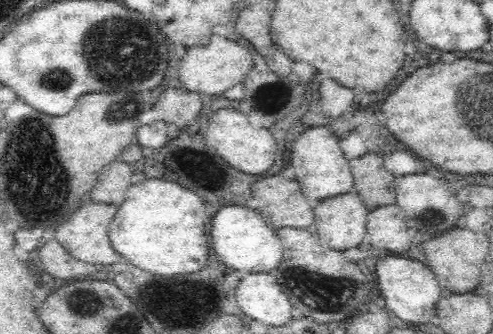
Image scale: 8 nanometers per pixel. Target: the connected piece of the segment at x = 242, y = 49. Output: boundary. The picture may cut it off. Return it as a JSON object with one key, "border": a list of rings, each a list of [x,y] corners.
{"border":[[[212,33],[208,45],[192,47],[186,51],[186,55],[180,63],[180,71],[178,71],[179,86],[194,93],[222,97],[225,91],[243,82],[251,65],[251,53],[246,46]]]}

